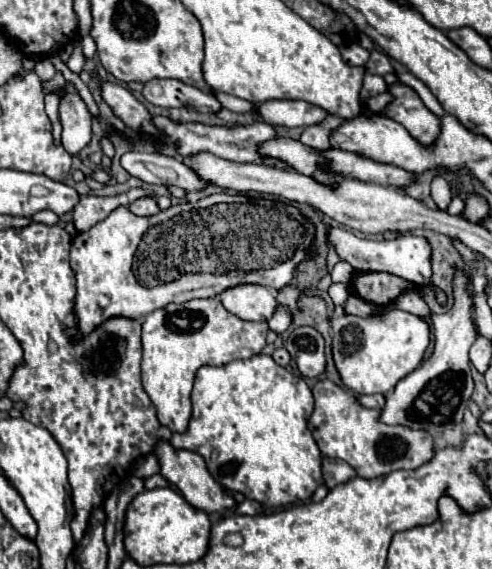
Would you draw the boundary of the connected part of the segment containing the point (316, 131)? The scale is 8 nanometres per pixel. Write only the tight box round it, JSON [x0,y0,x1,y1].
[300,115,344,149]

